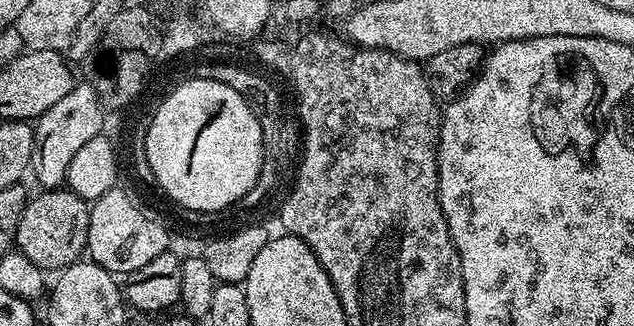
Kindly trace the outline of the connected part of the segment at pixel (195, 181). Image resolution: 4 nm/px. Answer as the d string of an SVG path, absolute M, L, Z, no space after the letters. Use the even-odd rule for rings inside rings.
M195 75L191 79L176 84L162 98L164 101L148 125L144 151L155 176L154 184L163 188L176 206L194 212L216 212L239 203L258 179L263 161L262 127L256 110L252 109L246 97L237 95L233 87L219 83L211 75Z

